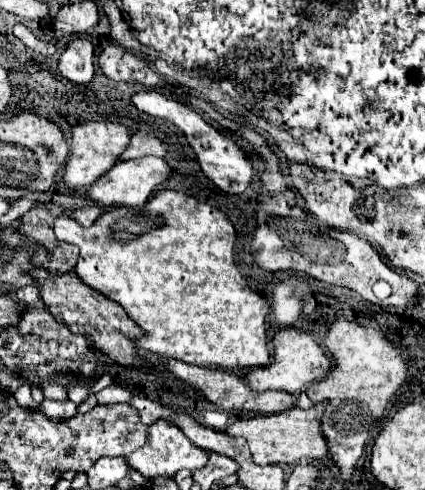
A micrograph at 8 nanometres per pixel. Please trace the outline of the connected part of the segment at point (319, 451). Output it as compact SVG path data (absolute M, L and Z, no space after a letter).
M318 403L310 409L292 407L288 411L274 413L274 415L238 417L230 427L224 429L224 433L232 435L232 437L244 437L250 445L252 461L256 465L310 463L314 459L322 459L328 455L326 439L322 437L322 431L320 431L320 413L324 407L326 407L326 403Z

